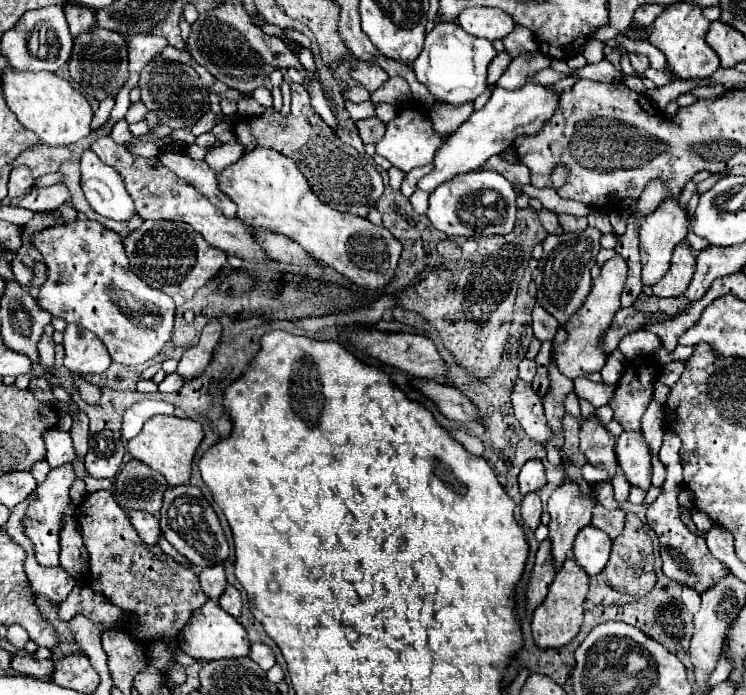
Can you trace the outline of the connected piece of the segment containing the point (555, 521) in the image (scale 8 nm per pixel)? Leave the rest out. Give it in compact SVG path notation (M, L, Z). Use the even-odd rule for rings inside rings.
M565 477L563 483L551 493L547 501L547 509L551 513L549 537L553 541L553 559L557 569L567 559L567 551L571 551L577 533L591 523L595 503L595 491L591 489L591 495L585 497L581 493L579 481L569 477Z

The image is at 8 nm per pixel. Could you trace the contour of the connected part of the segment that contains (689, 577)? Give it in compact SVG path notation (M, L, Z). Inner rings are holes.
M667 429L663 435L661 451L659 451L659 459L667 467L667 479L661 487L661 495L647 507L645 519L647 519L647 525L655 531L657 539L659 539L663 573L673 581L677 581L681 585L689 585L697 593L703 593L705 589L709 589L709 585L713 585L713 581L721 579L727 573L727 567L711 555L711 551L705 545L705 539L699 539L695 533L691 533L679 517L679 511L677 511L677 495L681 491L679 449L681 449L681 439L671 429Z

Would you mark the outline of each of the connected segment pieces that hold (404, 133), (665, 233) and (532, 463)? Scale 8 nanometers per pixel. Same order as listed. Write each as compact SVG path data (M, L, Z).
M401 107L397 111L397 117L393 121L387 123L387 129L385 129L385 135L383 139L375 145L377 147L377 153L385 159L389 159L395 167L399 167L401 171L409 173L413 167L421 167L421 165L429 165L435 157L435 153L439 151L443 139L435 133L433 129L433 123L431 123L431 117L421 113L419 109L415 107Z
M671 197L667 201L663 201L655 213L641 219L639 241L641 241L641 265L643 265L641 283L643 285L649 285L649 287L655 285L669 271L671 253L685 239L687 231L689 231L689 217L687 217L685 209Z
M529 459L519 473L519 491L527 495L529 491L539 491L547 483L545 467L539 459Z

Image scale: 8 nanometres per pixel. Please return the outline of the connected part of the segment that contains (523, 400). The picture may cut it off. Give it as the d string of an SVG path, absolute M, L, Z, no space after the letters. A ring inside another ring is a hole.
M517 379L511 391L511 403L513 403L513 415L521 423L521 427L527 431L529 437L535 441L547 445L551 437L551 429L545 421L543 413L543 401L541 397L531 389L531 383Z

